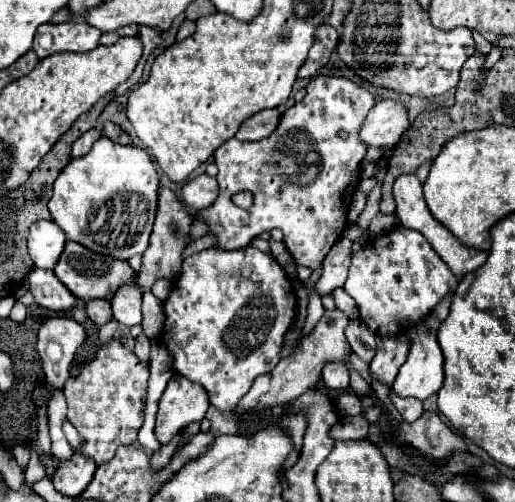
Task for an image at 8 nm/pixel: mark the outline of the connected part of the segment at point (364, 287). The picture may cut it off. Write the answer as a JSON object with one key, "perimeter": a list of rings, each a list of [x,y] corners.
{"perimeter":[[[394,227],[390,233],[384,233],[370,241],[360,253],[352,257],[350,273],[344,283],[344,291],[356,301],[360,319],[380,337],[390,337],[402,331],[412,329],[420,319],[426,319],[432,309],[458,287],[458,277],[448,269],[448,265],[430,249],[430,243],[424,239],[422,233],[406,227]]]}

